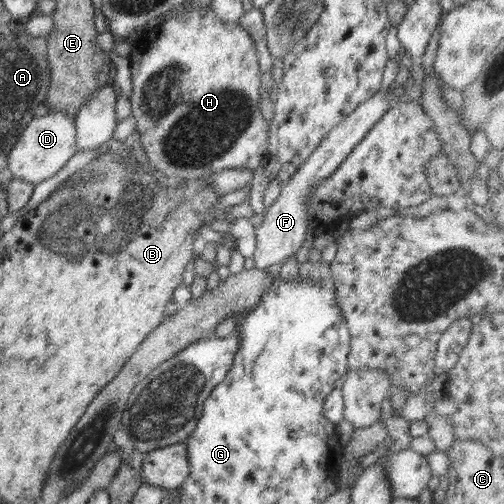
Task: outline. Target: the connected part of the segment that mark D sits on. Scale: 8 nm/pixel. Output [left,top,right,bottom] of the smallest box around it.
[8,112,78,186]

